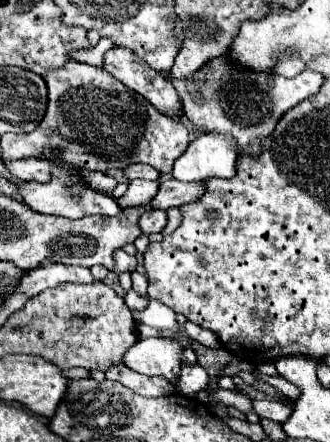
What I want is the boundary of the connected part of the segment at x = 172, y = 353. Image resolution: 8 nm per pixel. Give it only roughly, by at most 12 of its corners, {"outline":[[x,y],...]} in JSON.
{"outline":[[146,338],[126,350],[138,374],[176,384],[182,350],[168,338]]}

